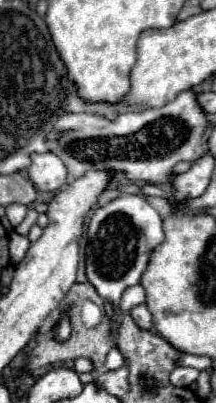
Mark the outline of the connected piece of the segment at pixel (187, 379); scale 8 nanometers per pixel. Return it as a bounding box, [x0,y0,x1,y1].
[171,367,199,387]

